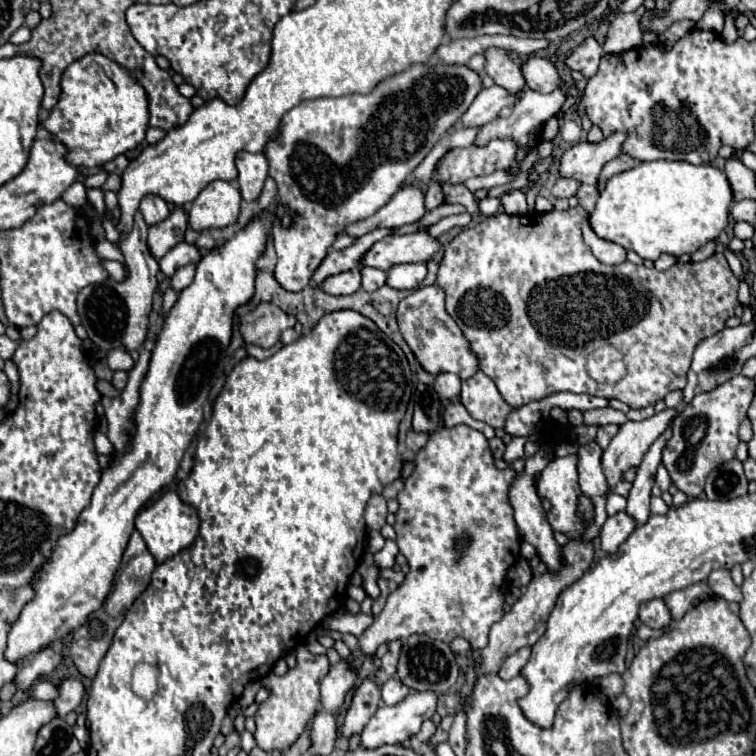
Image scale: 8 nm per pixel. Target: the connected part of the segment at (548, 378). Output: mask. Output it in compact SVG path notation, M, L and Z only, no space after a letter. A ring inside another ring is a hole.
M581 206L525 216L497 212L461 230L445 246L437 286L447 294L447 312L471 342L471 350L479 358L479 368L495 382L505 402L515 408L543 400L555 392L617 398L629 408L655 406L669 392L685 386L697 342L723 330L725 320L733 316L737 306L739 280L733 276L723 254L713 254L703 262L675 264L665 272L631 264L629 260L607 266L583 242L583 216L585 210ZM607 344L623 354L627 374L615 384L597 384L587 374L583 360Z

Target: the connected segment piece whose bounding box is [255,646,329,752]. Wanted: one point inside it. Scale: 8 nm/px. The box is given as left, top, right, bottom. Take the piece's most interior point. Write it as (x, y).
(281, 719)

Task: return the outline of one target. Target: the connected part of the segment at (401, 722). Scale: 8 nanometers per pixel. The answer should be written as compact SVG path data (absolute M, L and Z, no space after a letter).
M411 692L395 706L381 706L361 732L361 746L377 748L383 744L399 744L415 736L421 722L437 710L437 694Z

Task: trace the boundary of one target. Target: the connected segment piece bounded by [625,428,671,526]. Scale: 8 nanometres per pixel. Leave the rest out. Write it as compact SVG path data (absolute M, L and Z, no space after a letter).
M667 428L649 448L649 452L645 454L643 462L639 464L637 470L637 478L633 482L633 488L627 496L627 514L639 524L643 526L649 520L649 502L651 500L651 488L653 488L653 478L657 472L657 466L661 464L661 450L667 442L667 438L671 438L671 428Z

